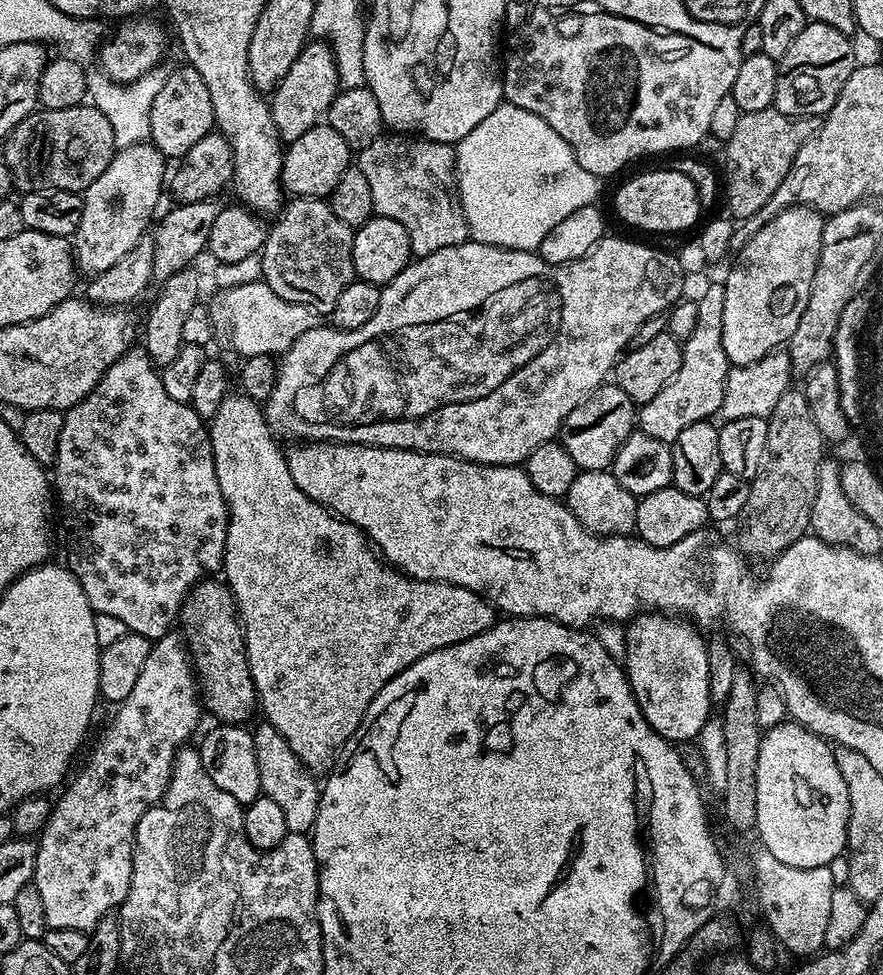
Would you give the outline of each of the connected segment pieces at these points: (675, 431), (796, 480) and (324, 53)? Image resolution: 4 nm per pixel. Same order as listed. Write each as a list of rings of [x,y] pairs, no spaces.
[[[716,282],[705,290],[701,296],[696,300],[698,306],[698,326],[694,326],[693,332],[690,334],[688,340],[683,341],[682,344],[682,366],[678,366],[678,374],[674,374],[674,378],[670,378],[670,382],[666,386],[662,386],[662,390],[658,390],[658,394],[654,394],[654,398],[650,398],[650,402],[639,405],[638,408],[638,428],[639,431],[650,434],[650,438],[658,438],[658,442],[666,442],[673,445],[676,443],[678,434],[682,434],[682,430],[686,430],[686,426],[690,426],[694,422],[702,422],[703,420],[712,420],[713,417],[719,413],[722,406],[722,394],[724,393],[724,383],[728,377],[728,369],[730,367],[728,359],[726,358],[726,350],[722,350],[722,306],[726,306],[726,294],[724,293],[723,283]]]
[[[789,390],[778,398],[778,406],[774,406],[772,415],[767,417],[766,450],[762,466],[758,466],[758,474],[750,481],[750,498],[746,498],[746,506],[738,518],[740,524],[740,540],[738,547],[745,557],[757,556],[763,562],[780,556],[794,542],[798,542],[809,531],[810,510],[814,510],[814,494],[818,494],[818,470],[826,459],[826,441],[824,435],[814,423],[810,414],[810,406],[806,402],[803,391]]]
[[[309,42],[304,45],[294,66],[286,70],[286,78],[271,93],[270,107],[281,141],[291,142],[302,138],[306,130],[321,123],[328,115],[328,108],[334,102],[342,85],[338,78],[332,50],[323,42]]]

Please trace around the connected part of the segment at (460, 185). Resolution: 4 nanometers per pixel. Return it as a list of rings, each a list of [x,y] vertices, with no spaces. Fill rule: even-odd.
[[[502,102],[498,107],[478,122],[466,138],[455,145],[456,190],[460,197],[460,211],[468,224],[468,235],[480,244],[489,244],[495,248],[514,248],[518,252],[530,252],[539,249],[542,238],[562,222],[574,210],[582,206],[596,204],[596,195],[600,192],[601,181],[590,170],[582,170],[574,150],[530,110]]]

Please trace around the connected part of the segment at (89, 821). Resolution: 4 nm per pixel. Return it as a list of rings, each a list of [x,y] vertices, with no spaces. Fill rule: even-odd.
[[[175,631],[166,633],[153,643],[150,655],[138,674],[138,682],[134,682],[134,690],[130,690],[130,698],[123,700],[115,711],[100,741],[93,746],[84,769],[76,777],[71,777],[72,785],[70,780],[60,801],[57,799],[53,803],[50,818],[38,836],[36,869],[32,879],[38,886],[38,894],[42,894],[49,928],[90,933],[102,917],[115,913],[123,904],[130,890],[132,851],[136,849],[138,822],[149,806],[163,801],[174,758],[191,741],[188,739],[197,735],[200,712],[202,716],[202,696],[198,691],[190,653]]]

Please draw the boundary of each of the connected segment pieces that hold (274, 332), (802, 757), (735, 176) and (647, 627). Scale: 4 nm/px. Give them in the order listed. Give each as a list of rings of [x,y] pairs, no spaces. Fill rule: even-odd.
[[[263,279],[248,280],[245,284],[236,284],[210,300],[212,322],[217,333],[225,332],[232,348],[240,358],[266,354],[276,358],[287,350],[306,330],[321,327],[322,316],[310,306],[298,302],[286,302],[278,298],[274,290]]]
[[[781,722],[767,729],[760,737],[758,768],[756,770],[756,827],[763,851],[774,854],[786,866],[826,867],[845,855],[848,847],[850,794],[842,770],[836,765],[833,745],[823,736],[814,734],[795,722]]]
[[[774,106],[740,115],[734,134],[730,134],[723,145],[724,172],[722,168],[722,196],[728,199],[727,211],[737,221],[746,219],[750,214],[758,214],[758,210],[770,202],[774,190],[782,186],[782,178],[790,174],[798,150],[811,138],[817,127],[815,119],[787,116]]]
[[[645,612],[626,628],[626,654],[622,667],[628,673],[634,698],[646,722],[673,742],[692,742],[713,715],[710,698],[708,645],[691,619],[676,614]]]

